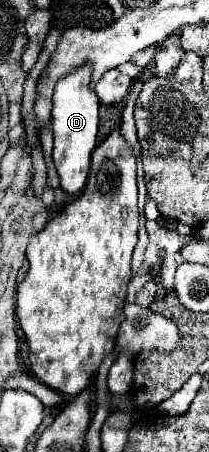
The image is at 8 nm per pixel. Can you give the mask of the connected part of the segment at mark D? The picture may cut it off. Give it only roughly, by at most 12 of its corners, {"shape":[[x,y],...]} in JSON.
{"shape":[[90,63],[56,81],[54,163],[78,195],[90,173],[100,101]]}

